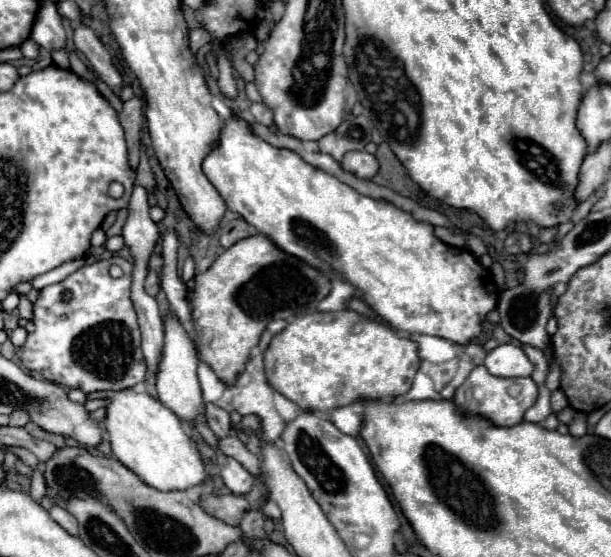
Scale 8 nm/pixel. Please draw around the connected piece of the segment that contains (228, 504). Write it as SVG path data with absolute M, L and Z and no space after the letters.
M204 492L198 500L198 504L202 506L202 510L230 526L238 526L244 512L250 510L250 504L244 496L234 496L234 494L228 494L228 496L214 496L210 492Z

